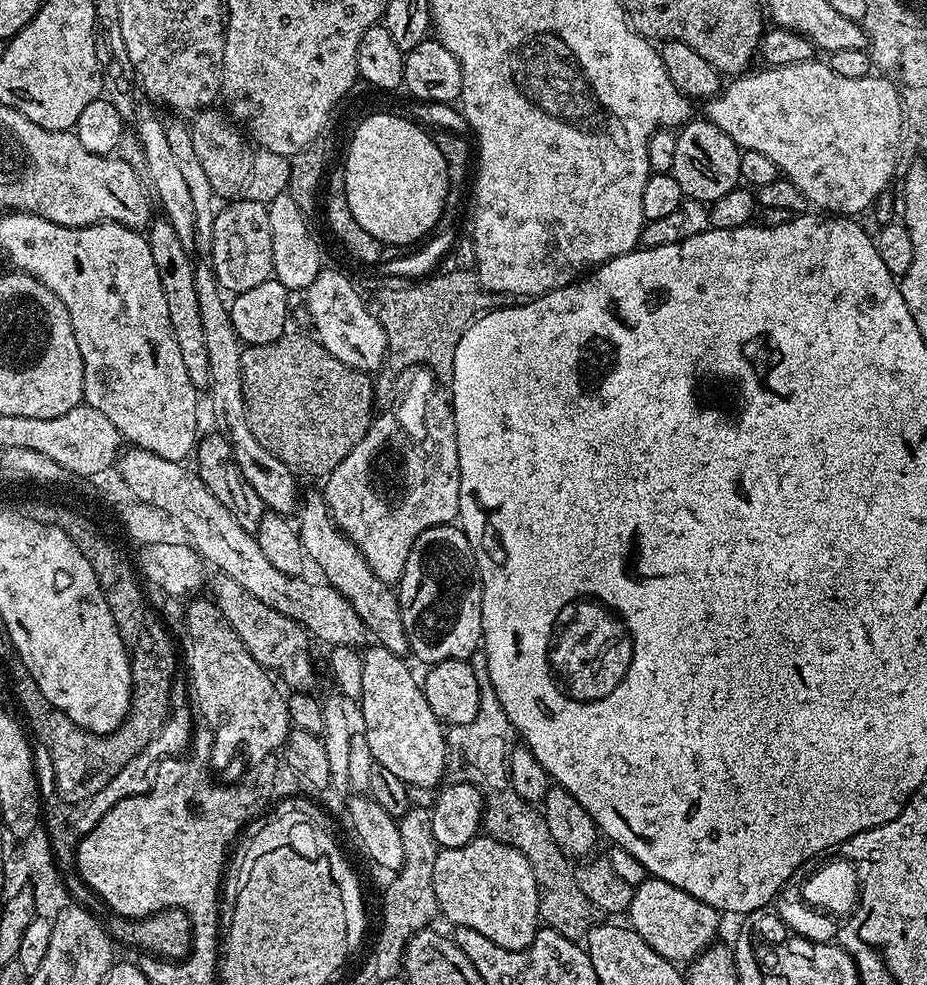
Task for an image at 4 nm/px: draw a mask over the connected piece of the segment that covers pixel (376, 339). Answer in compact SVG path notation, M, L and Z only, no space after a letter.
M323 267L314 282L305 289L304 298L314 324L313 333L324 349L344 365L356 371L373 373L383 367L388 354L386 332L374 318L367 301L364 300L353 282L342 272Z

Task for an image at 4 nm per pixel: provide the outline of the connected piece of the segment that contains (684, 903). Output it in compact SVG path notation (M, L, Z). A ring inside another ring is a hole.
M649 875L648 879L632 889L632 901L626 913L627 923L637 934L664 960L673 962L691 962L717 939L716 931L720 928L721 913L714 906L694 898L694 894L686 894L686 890L678 890L670 882Z

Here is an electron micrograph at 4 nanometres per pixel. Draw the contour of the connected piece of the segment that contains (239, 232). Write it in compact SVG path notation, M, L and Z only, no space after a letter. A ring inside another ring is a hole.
M233 199L225 203L213 218L213 242L210 263L221 289L225 293L245 292L258 282L266 282L272 276L272 235L270 234L270 214L267 204L259 204L257 200Z

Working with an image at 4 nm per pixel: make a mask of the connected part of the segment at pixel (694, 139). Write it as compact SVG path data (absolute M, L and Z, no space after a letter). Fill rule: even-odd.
M707 118L699 119L689 119L688 123L676 132L678 146L674 150L674 166L670 175L676 179L678 186L682 186L687 199L711 202L722 198L722 194L741 183L741 149Z

